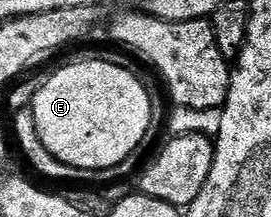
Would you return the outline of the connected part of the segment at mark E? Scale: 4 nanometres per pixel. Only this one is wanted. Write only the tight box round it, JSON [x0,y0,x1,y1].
[33,59,152,171]

